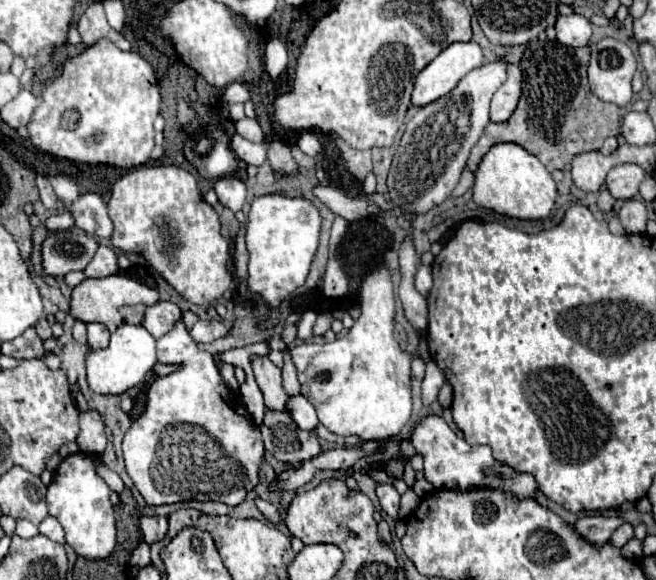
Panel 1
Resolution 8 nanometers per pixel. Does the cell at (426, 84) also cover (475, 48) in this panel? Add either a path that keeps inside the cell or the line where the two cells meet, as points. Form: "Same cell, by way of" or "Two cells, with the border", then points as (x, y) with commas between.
Same cell, by way of (449, 58)

